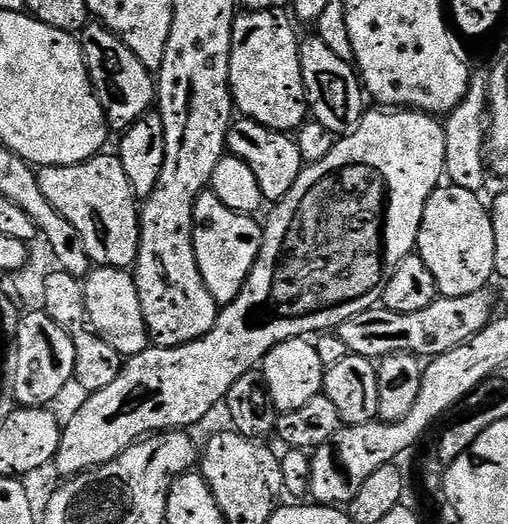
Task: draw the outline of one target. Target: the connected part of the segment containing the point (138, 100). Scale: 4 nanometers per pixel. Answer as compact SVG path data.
M89 25L78 38L92 88L108 119L109 128L116 133L130 130L153 110L157 102L158 83L153 72L148 71L146 65L142 65L142 61L138 61L138 57L134 57L134 53L130 53L127 45L108 27Z

